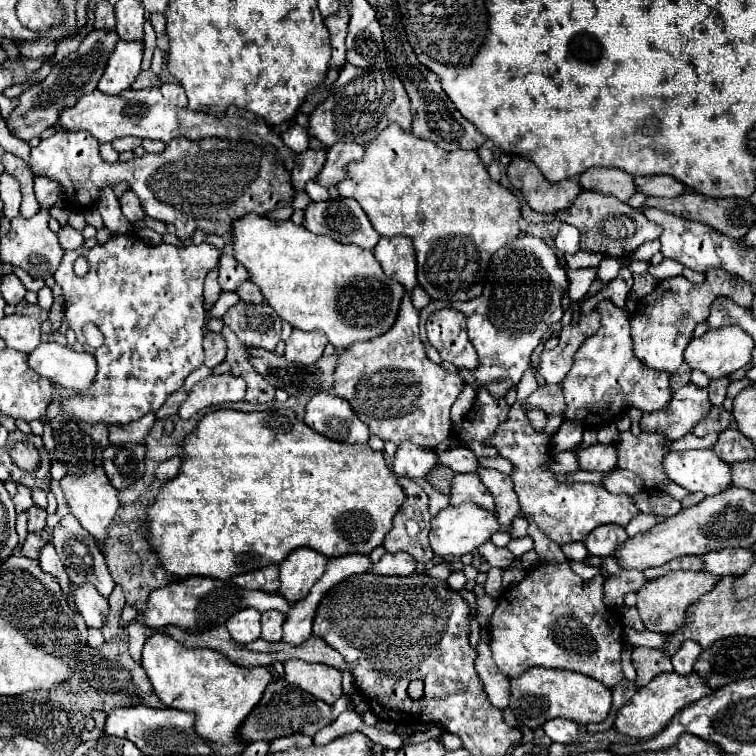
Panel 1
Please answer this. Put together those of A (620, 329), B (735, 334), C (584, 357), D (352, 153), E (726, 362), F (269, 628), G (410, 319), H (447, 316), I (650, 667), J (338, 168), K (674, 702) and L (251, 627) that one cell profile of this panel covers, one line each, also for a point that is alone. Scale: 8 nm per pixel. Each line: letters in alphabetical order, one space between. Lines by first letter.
A C
B E
D J
F
G
H
I
K
L

